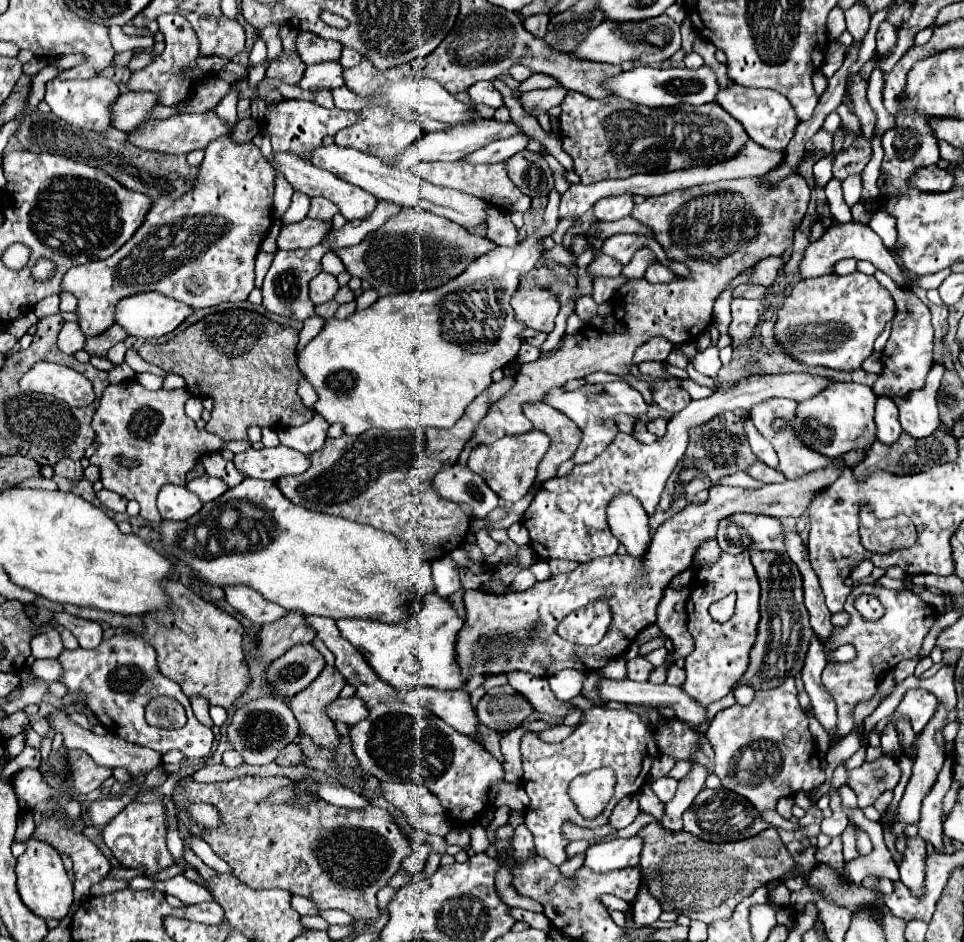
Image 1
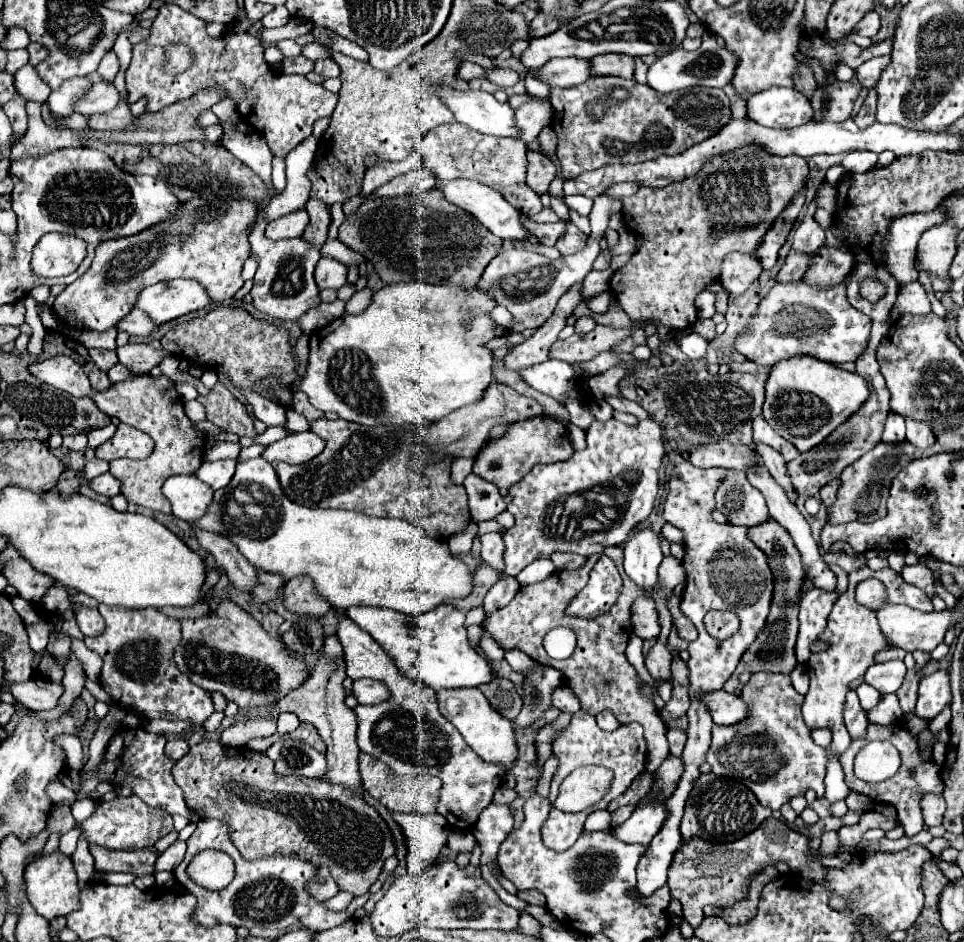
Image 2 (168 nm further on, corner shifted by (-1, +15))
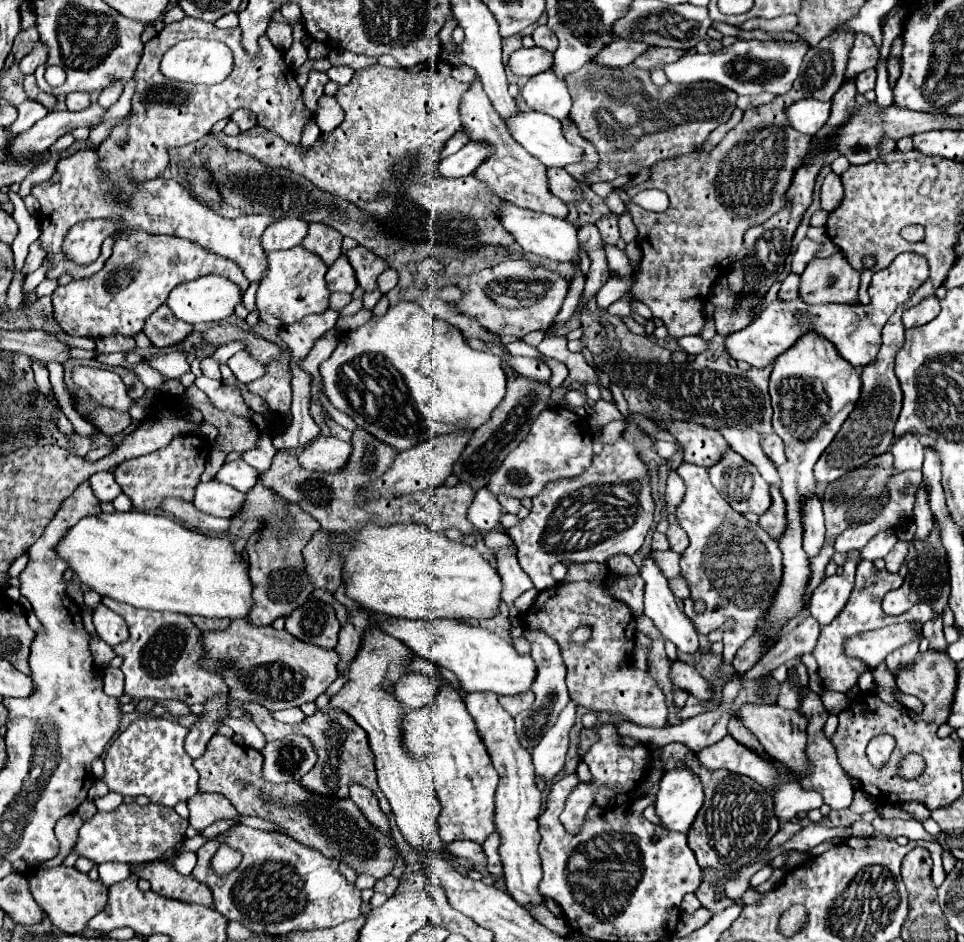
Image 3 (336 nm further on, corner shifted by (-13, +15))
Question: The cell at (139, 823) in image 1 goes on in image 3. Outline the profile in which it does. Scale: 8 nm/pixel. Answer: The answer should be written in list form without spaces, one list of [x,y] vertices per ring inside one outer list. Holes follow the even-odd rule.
[[[136,802],[120,804],[116,810],[98,812],[94,814],[94,818],[84,822],[74,850],[80,856],[94,860],[96,864],[102,862],[142,864],[160,858],[166,850],[180,844],[186,838],[186,828],[188,820],[180,818],[172,808],[160,808],[156,804],[138,806]]]

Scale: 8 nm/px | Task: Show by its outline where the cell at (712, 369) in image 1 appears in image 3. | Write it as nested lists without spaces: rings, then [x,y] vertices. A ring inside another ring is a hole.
[[[684,336],[684,338],[680,338],[678,340],[678,344],[680,344],[680,348],[686,352],[686,354],[702,354],[708,346],[708,342],[702,338],[702,336]]]

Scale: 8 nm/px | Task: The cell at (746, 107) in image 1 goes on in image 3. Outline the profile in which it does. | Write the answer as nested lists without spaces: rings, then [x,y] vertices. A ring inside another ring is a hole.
[[[802,98],[796,104],[790,104],[784,110],[784,114],[794,130],[814,136],[816,130],[824,126],[830,116],[830,102],[822,102],[816,98]]]

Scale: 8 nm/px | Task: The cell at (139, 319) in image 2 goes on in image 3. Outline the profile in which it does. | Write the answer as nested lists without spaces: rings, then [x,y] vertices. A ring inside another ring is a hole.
[[[162,304],[156,312],[152,312],[152,316],[148,316],[144,328],[146,330],[142,330],[142,332],[146,332],[150,342],[158,348],[178,344],[192,332],[192,326],[174,318],[166,304]]]

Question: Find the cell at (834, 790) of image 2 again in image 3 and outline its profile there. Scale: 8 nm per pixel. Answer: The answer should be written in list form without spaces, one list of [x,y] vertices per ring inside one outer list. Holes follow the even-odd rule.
[[[824,690],[822,692],[822,702],[824,702],[824,706],[826,706],[826,710],[830,712],[830,714],[840,714],[840,712],[844,712],[846,708],[848,708],[848,704],[850,704],[850,698],[846,696],[846,694],[842,694],[842,692],[834,692],[834,690]]]

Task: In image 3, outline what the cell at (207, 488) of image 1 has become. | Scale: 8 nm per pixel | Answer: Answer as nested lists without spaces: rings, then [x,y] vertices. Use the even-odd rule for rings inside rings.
[[[234,460],[234,462],[226,462],[218,470],[216,480],[234,486],[240,492],[248,492],[256,484],[258,472],[252,466],[248,466],[244,460]]]

